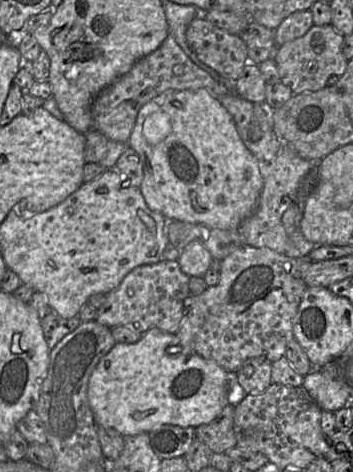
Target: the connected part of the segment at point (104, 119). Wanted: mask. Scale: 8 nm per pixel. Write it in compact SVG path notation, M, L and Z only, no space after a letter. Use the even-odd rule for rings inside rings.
M171 33L150 55L138 60L133 67L95 97L91 106L92 128L107 138L127 144L141 107L168 90L197 90L204 88L221 100L230 91L225 81L216 81L197 67L183 52Z

